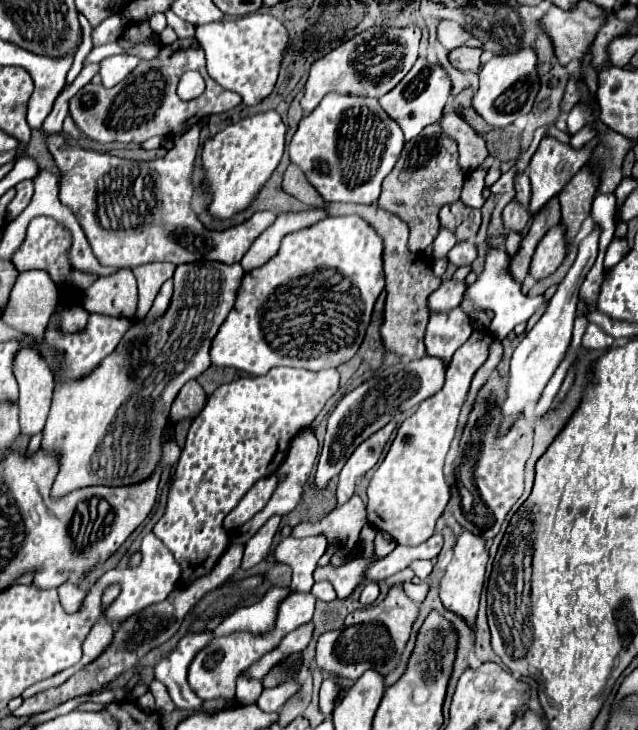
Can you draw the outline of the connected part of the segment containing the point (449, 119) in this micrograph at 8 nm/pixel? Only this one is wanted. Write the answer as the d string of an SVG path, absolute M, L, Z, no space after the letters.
M445 111L441 117L441 127L459 145L458 163L461 169L465 173L475 171L477 165L483 163L488 156L485 139L457 111Z

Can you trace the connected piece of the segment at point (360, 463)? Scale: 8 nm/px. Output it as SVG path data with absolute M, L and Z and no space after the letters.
M397 421L387 423L383 429L379 429L373 437L365 439L355 453L351 455L351 459L345 463L341 475L339 475L339 487L337 487L337 503L345 503L351 499L353 491L355 491L355 481L359 475L365 475L369 469L375 467L375 463L379 461L391 433L397 429Z

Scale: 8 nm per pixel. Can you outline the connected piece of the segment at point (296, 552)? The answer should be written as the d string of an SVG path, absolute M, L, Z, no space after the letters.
M323 535L295 539L287 537L277 547L277 559L287 563L292 569L290 589L293 592L310 592L314 585L313 572L317 567L321 555L327 549L327 541Z

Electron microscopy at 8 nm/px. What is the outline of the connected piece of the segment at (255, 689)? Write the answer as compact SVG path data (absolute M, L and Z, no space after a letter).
M241 677L237 679L237 703L239 705L251 705L257 701L259 697L259 691L261 691L261 683L255 681L255 679L247 679L247 677Z

